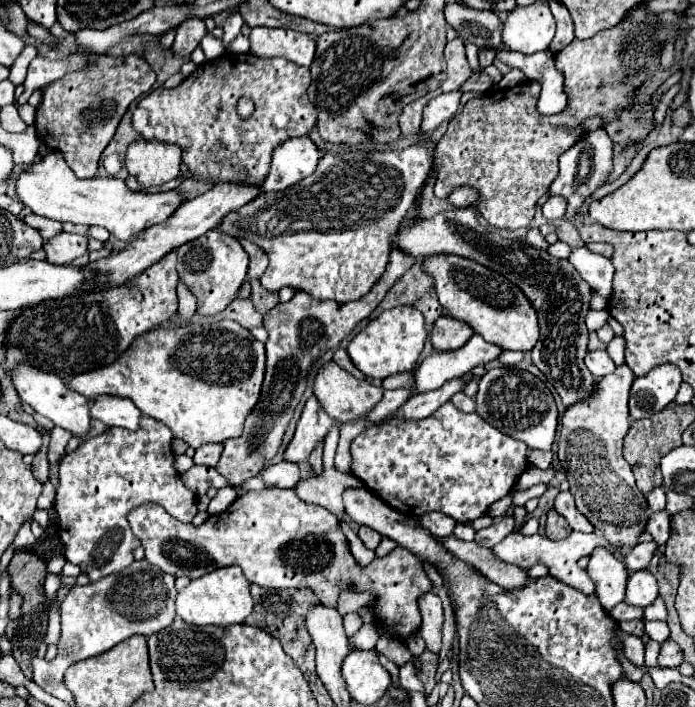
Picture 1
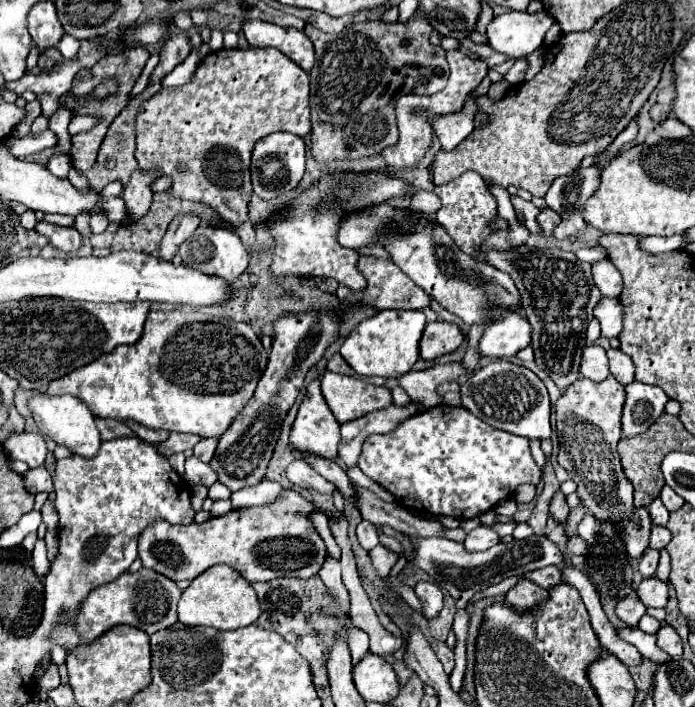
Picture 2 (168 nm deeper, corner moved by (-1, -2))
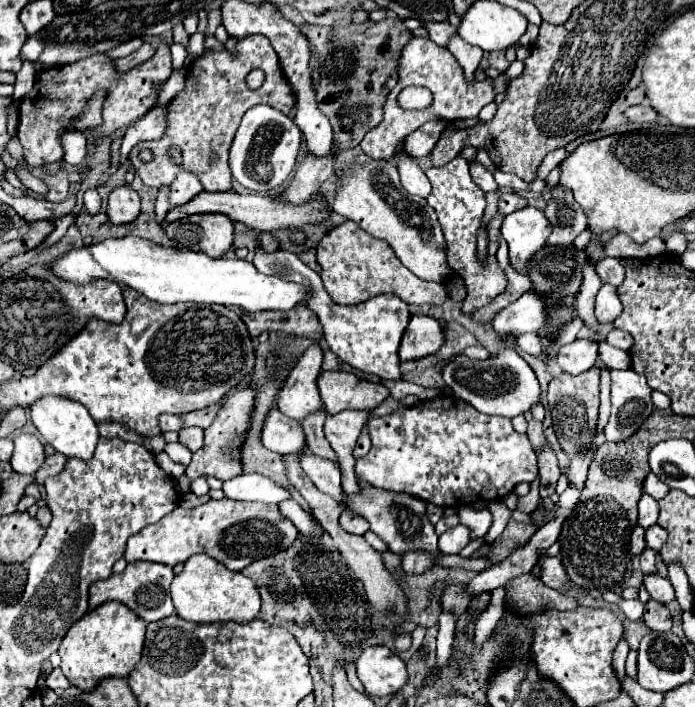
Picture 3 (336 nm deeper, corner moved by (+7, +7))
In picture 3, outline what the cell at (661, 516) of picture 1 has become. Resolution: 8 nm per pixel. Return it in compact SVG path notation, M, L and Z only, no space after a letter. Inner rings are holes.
M654 524L646 530L646 546L652 550L660 550L662 544L666 542L666 538L668 538L668 532L658 524Z

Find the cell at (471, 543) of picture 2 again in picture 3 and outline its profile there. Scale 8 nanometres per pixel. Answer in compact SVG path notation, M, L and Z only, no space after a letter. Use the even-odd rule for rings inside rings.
M458 524L450 530L446 530L440 540L438 540L438 548L442 554L458 554L464 546L468 546L472 540L468 528L464 524Z

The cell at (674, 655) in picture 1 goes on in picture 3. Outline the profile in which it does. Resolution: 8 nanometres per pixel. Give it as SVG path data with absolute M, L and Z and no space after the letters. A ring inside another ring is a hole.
M648 600L648 604L644 606L642 620L654 632L670 632L672 630L672 616L670 616L668 608L656 600Z

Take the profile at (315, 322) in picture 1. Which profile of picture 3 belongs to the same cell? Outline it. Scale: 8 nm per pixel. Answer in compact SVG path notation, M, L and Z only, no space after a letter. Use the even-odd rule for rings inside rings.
M250 382L248 386L244 386L242 390L238 390L236 394L232 394L224 406L220 408L216 420L204 430L204 448L200 448L198 452L194 452L192 462L186 468L186 476L190 482L194 482L196 478L208 474L208 476L216 476L218 480L230 480L242 474L242 446L246 442L246 434L250 428L250 420L252 420L252 412L254 412L254 402L256 402L256 386L254 382Z

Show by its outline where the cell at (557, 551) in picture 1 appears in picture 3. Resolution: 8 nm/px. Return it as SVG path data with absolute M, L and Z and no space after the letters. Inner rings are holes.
M380 488L360 490L356 496L348 496L348 510L364 516L370 522L370 530L382 538L390 552L394 554L406 554L406 550L428 550L434 556L442 556L438 552L438 534L434 532L434 526L428 522L424 514L424 502L420 498L414 498L410 494L396 494Z

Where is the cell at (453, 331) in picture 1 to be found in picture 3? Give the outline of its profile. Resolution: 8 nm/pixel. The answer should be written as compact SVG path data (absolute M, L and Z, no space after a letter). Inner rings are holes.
M412 316L398 350L402 360L416 360L434 354L444 344L444 328L432 316Z

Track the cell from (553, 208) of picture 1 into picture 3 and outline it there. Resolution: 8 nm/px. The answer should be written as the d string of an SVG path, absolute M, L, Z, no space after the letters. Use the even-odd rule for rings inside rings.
M526 206L506 216L500 232L508 242L512 268L526 274L532 254L544 246L544 242L552 234L552 226L548 226L548 218L542 210Z

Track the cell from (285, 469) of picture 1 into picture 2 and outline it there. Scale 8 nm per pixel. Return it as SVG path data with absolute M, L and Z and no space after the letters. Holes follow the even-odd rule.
M302 459L290 463L288 469L286 469L286 475L298 487L304 487L304 489L310 489L310 491L318 491L318 493L330 495L330 497L334 493L338 493L336 485L332 485L330 481L320 477L316 471L312 471L312 467L308 467L308 463L304 463Z

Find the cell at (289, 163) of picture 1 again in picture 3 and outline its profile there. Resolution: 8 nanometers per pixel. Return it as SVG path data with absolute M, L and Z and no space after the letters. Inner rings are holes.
M272 106L250 108L242 118L242 124L230 148L232 176L252 192L274 190L290 176L300 150L300 140L300 128L280 110L274 110Z

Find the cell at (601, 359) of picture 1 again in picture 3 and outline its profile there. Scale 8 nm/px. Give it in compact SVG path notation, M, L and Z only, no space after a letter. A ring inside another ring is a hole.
M584 338L562 346L556 356L556 362L564 372L576 376L590 370L596 364L596 358L598 358L598 344L590 338Z

